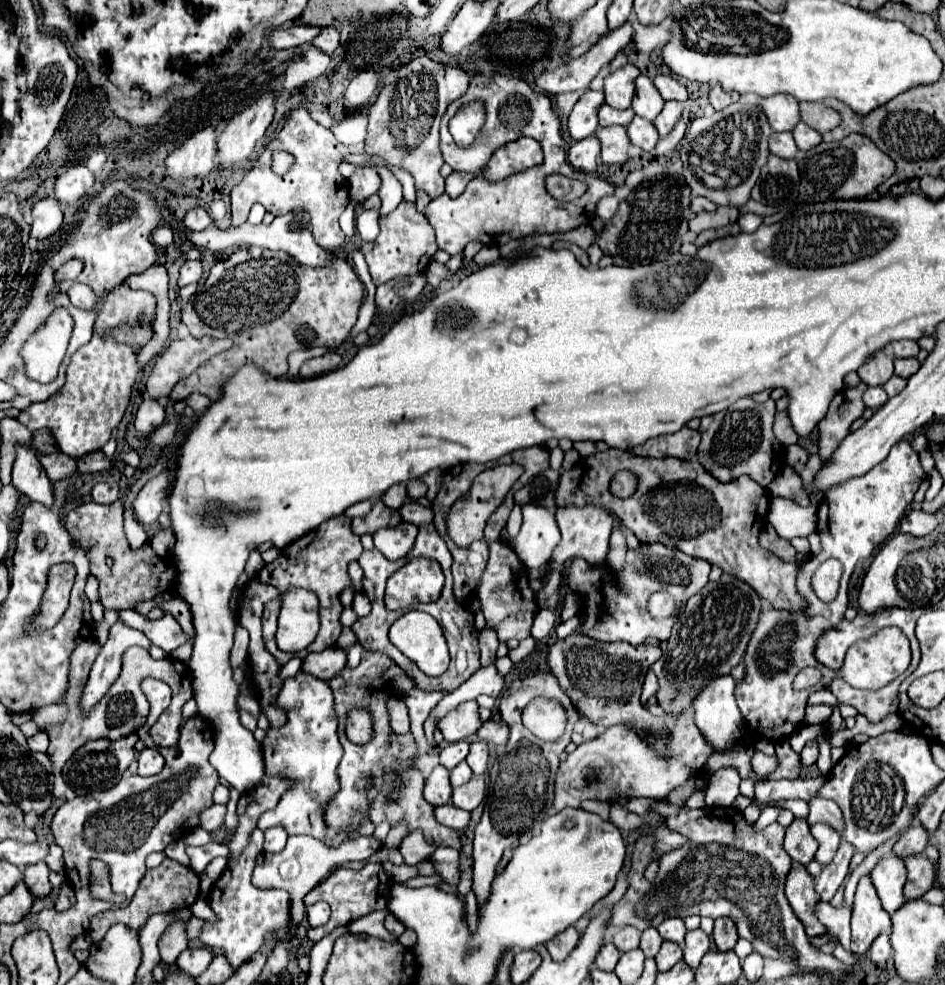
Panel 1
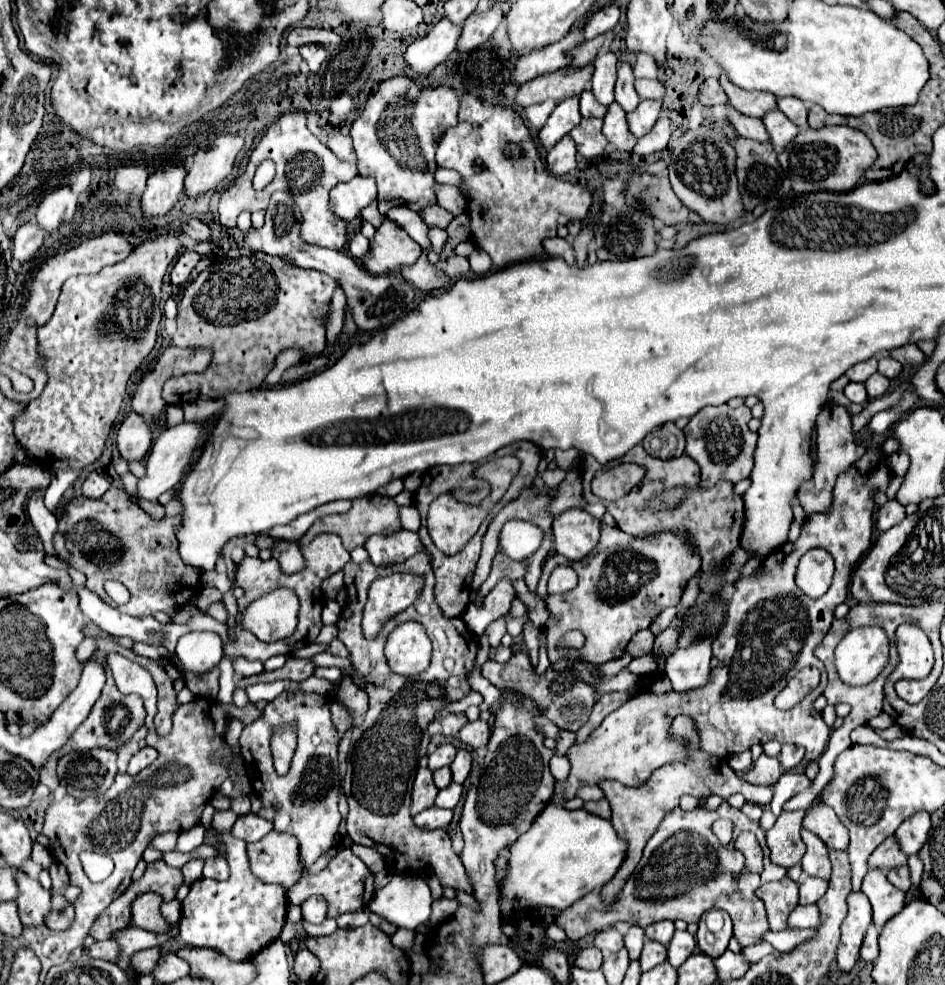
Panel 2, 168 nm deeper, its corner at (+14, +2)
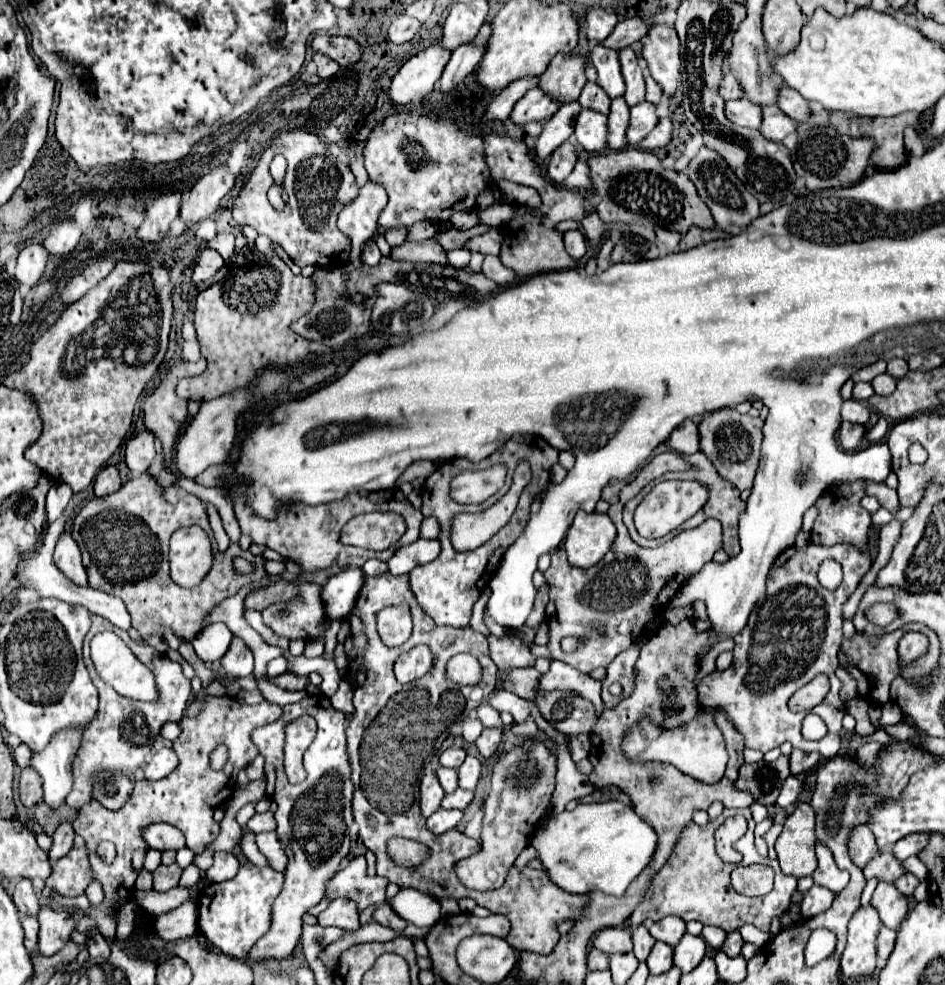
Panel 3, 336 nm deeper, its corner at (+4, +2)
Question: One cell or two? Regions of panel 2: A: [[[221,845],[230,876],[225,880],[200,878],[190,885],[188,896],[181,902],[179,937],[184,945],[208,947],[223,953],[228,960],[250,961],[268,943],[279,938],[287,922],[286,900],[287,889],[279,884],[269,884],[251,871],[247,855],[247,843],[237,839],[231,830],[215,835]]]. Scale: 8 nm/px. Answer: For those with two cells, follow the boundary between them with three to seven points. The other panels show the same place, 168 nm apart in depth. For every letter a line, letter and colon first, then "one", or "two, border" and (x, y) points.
A: one

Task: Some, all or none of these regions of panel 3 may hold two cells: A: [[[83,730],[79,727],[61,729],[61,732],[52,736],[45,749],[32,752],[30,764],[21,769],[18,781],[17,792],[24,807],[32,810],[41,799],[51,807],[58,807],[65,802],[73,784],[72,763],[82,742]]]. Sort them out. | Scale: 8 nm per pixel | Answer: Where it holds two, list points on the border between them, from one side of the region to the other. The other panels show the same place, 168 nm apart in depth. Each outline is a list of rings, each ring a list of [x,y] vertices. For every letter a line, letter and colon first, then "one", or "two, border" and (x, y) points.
A: two, border (30, 764), (42, 780), (42, 798)

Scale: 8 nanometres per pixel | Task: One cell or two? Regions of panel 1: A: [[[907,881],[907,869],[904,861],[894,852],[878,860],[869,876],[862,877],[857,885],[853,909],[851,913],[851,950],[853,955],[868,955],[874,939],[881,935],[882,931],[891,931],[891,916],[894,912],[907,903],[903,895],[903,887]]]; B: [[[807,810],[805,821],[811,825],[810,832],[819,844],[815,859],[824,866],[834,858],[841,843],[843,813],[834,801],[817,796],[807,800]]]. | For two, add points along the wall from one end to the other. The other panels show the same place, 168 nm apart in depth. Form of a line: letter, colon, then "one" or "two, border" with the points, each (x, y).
A: two, border (869, 875), (881, 906), (890, 916)
B: two, border (811, 826), (816, 822), (826, 822), (838, 832)

